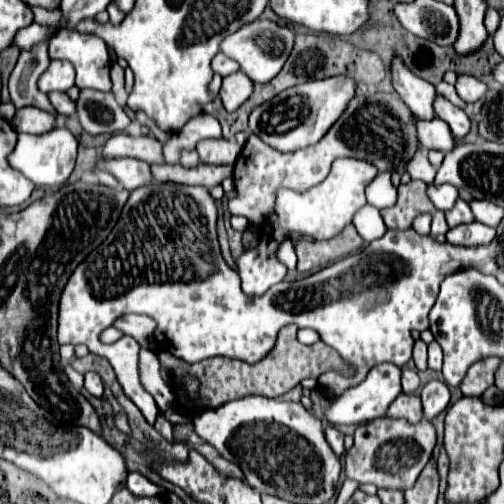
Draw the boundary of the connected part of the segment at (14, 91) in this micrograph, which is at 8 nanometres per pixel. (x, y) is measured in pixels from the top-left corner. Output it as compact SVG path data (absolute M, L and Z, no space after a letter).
M49 40L39 42L31 50L21 52L17 66L11 72L9 94L11 94L11 102L17 110L21 110L25 106L35 106L39 110L53 110L49 98L37 90L39 76L49 68L47 46L49 46Z

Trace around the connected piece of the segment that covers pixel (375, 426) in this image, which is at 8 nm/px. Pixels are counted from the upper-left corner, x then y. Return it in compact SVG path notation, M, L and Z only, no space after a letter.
M377 418L367 424L357 426L355 444L345 454L345 474L359 484L375 484L377 488L397 488L407 490L413 486L425 464L431 460L435 448L435 428L431 422L421 420L419 424L409 424L405 420Z

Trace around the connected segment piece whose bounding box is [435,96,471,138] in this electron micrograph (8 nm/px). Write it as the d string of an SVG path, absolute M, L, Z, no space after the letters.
M437 96L437 100L435 100L435 114L437 114L437 118L441 118L443 122L449 124L455 138L465 138L469 134L471 120L469 120L467 112L453 106L451 102L447 102L441 96Z

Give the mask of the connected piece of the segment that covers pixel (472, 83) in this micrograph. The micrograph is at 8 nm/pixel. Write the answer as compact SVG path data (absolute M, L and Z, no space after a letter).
M465 74L459 76L455 88L457 88L457 94L459 94L467 104L475 104L475 102L481 98L481 94L485 94L485 90L487 90L487 86L485 86L481 80L477 80L477 78L473 78L473 76L465 76Z

